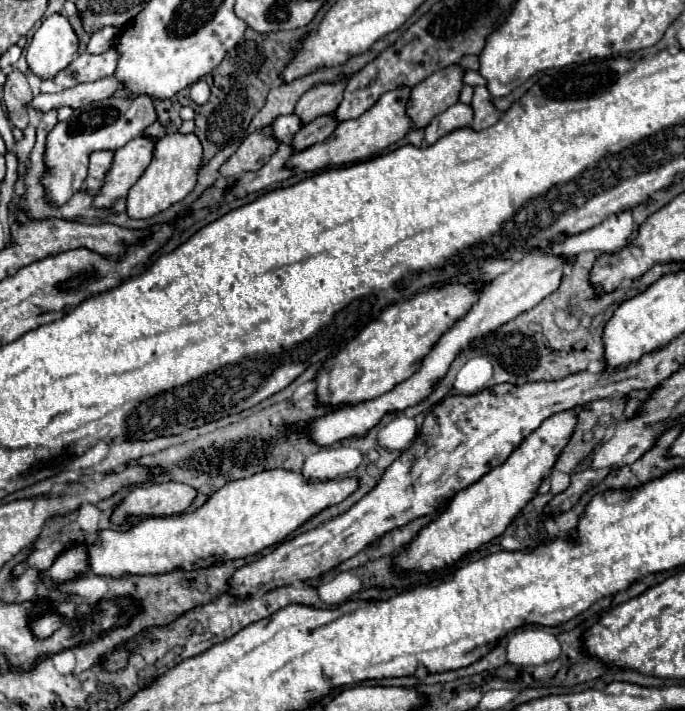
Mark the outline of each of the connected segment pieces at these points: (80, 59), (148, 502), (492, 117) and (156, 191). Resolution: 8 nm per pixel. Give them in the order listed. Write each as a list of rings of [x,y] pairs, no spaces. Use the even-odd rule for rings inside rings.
[[[108,49],[104,53],[98,53],[98,55],[80,53],[54,79],[42,81],[40,91],[42,93],[58,93],[58,91],[70,89],[78,83],[98,81],[102,77],[110,77],[110,75],[114,75],[116,63],[118,63],[118,53],[114,49]]]
[[[178,481],[138,485],[118,505],[118,509],[112,515],[112,521],[124,523],[128,515],[142,515],[142,517],[178,515],[190,507],[194,497],[196,489]]]
[[[474,87],[474,97],[472,97],[470,107],[474,111],[474,121],[472,121],[470,127],[474,131],[488,129],[488,127],[492,127],[500,119],[500,111],[494,107],[486,87]]]
[[[194,133],[190,135],[168,135],[166,139],[160,139],[154,145],[154,157],[142,177],[136,181],[136,185],[130,189],[126,197],[126,215],[130,219],[150,219],[162,211],[166,211],[170,205],[182,201],[196,185],[196,173],[202,161],[202,145],[198,143],[198,137]]]

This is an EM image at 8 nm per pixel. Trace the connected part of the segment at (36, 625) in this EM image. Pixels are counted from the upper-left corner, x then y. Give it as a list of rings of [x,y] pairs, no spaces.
[[[48,611],[46,615],[34,619],[30,623],[30,627],[32,627],[32,631],[34,631],[36,637],[44,639],[44,637],[50,637],[60,627],[60,619],[58,619],[58,615],[54,611]]]

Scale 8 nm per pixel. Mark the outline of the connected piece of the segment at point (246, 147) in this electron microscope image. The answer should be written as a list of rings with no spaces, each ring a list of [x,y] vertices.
[[[254,131],[242,141],[234,155],[220,165],[220,175],[224,179],[234,179],[244,171],[258,171],[258,167],[262,167],[262,163],[266,163],[276,149],[278,143],[274,143],[274,139],[266,139],[262,131]]]

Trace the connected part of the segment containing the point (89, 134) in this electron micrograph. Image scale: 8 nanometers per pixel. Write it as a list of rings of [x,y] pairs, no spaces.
[[[108,97],[98,103],[90,103],[82,109],[76,109],[68,121],[58,123],[46,137],[46,151],[44,151],[46,173],[40,179],[46,193],[46,201],[54,207],[62,207],[76,191],[82,189],[90,153],[100,149],[116,151],[124,147],[130,139],[142,133],[142,127],[154,123],[154,119],[158,119],[154,103],[150,103],[150,99],[146,97],[142,99]]]

